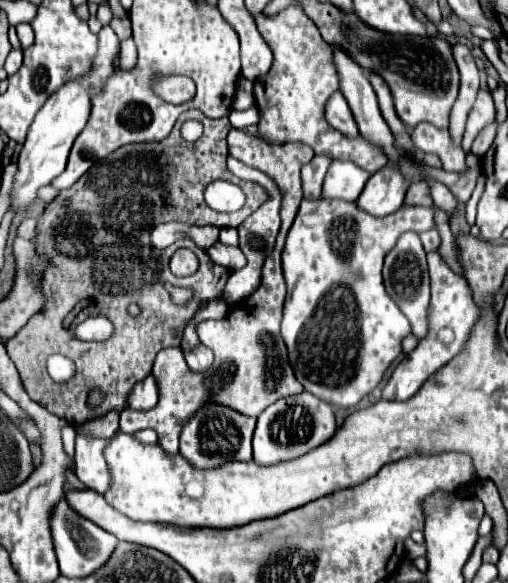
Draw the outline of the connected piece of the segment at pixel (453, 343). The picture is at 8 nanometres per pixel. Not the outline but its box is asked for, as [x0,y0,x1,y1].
[382,251,480,401]

